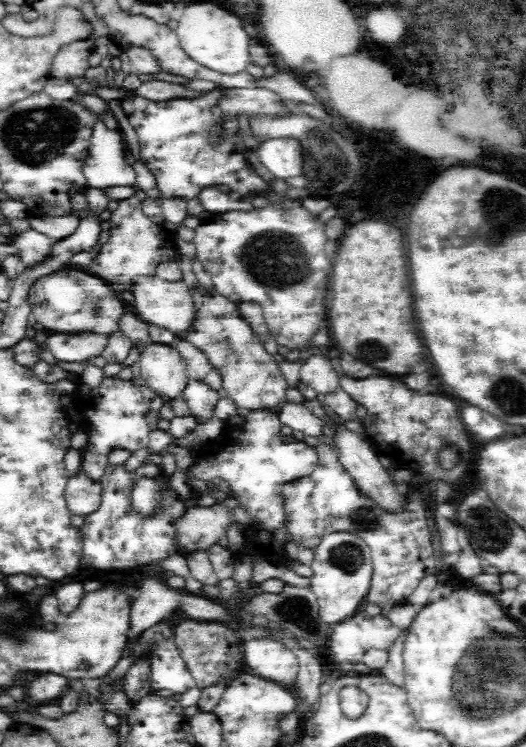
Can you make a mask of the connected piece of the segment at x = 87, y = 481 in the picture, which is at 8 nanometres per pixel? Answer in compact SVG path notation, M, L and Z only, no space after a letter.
M80 472L76 478L68 478L66 500L72 516L86 518L102 504L102 482L94 482L84 472Z

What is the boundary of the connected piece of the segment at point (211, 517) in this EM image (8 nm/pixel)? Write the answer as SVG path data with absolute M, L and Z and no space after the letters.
M200 502L182 514L176 526L176 550L178 556L190 556L192 552L208 552L218 538L226 534L232 516L216 502Z

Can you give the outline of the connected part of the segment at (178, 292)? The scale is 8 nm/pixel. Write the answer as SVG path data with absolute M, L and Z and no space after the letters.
M134 276L130 280L132 296L134 296L134 306L136 306L136 316L140 322L156 328L170 330L178 340L184 338L186 330L190 330L190 324L194 322L194 304L190 296L190 288L184 284L184 278L180 282L166 282L162 278L154 276Z

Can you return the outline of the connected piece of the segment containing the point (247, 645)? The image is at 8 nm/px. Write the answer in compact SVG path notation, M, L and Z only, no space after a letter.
M258 638L244 642L244 664L246 670L256 674L260 680L268 680L288 688L296 700L300 700L298 676L300 664L292 650L274 638Z

